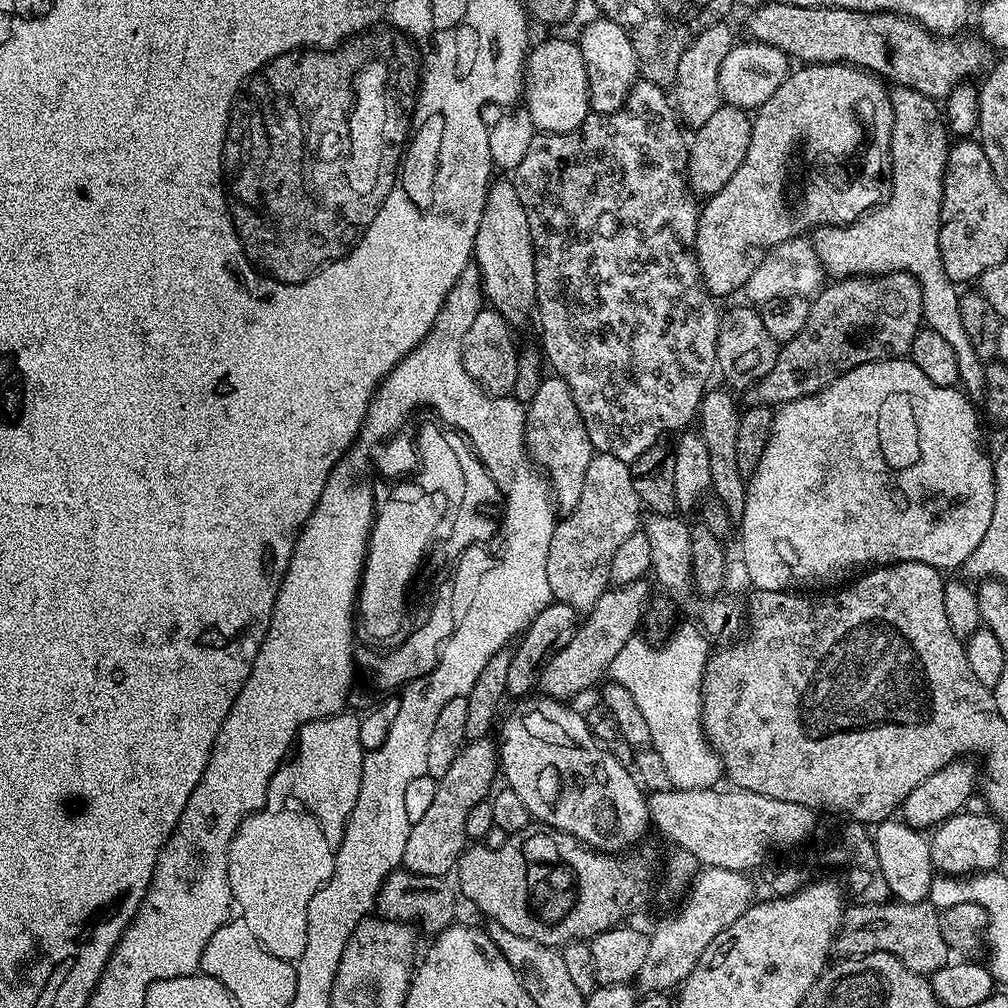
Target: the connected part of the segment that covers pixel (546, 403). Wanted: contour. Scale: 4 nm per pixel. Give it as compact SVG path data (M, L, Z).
M552 374L541 380L538 394L527 401L524 446L532 463L546 477L554 493L557 509L564 514L572 512L574 506L578 506L578 498L582 498L586 469L590 467L594 449L570 386L566 386L564 379L558 375Z

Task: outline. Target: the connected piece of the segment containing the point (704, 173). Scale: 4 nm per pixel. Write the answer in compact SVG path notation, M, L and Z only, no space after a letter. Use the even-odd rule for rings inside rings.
M724 104L702 127L695 129L688 150L688 187L697 197L707 198L718 194L730 178L734 178L734 170L742 166L742 158L746 158L746 150L750 146L752 133L752 116L745 109L736 108L732 104Z

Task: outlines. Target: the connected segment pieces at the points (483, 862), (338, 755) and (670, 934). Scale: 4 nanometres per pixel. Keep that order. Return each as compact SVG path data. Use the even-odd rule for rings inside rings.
M529 826L521 832L513 832L508 840L503 843L498 850L488 849L485 846L468 846L460 853L460 860L456 863L454 869L455 883L458 885L458 892L461 897L464 896L480 912L485 912L491 923L498 926L506 926L506 930L511 930L513 934L522 934L522 938L530 938L534 942L548 944L551 948L560 948L563 945L573 942L588 942L592 937L600 932L605 932L611 928L617 927L627 918L631 912L636 912L648 900L648 895L652 892L652 868L640 856L628 856L632 854L609 854L606 852L597 852L595 848L590 848L582 843L578 838L570 834L560 832L556 828L547 826Z
M338 718L335 723L327 719L304 724L297 732L296 770L292 778L286 768L281 768L271 776L265 809L270 812L283 811L292 791L293 796L301 802L299 805L311 813L322 827L326 842L333 850L339 848L361 790L366 755L362 740L364 734L360 731L356 718Z
M704 866L697 871L683 897L684 905L669 920L662 921L656 933L653 931L648 937L650 950L638 977L639 987L644 987L645 993L667 993L672 990L668 988L676 990L683 985L694 966L698 966L698 958L702 958L706 946L710 946L710 942L714 942L726 926L738 922L746 909L752 907L752 878L743 872L725 868Z

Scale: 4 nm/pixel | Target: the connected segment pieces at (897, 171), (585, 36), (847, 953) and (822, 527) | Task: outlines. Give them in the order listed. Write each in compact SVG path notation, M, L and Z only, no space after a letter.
M899 86L893 87L890 95L894 110L890 191L883 204L865 212L852 224L815 229L816 253L825 273L836 280L885 276L891 272L913 276L922 290L923 323L950 342L954 358L958 358L959 387L973 401L980 402L986 386L986 361L978 358L962 327L961 293L956 292L957 285L946 274L946 266L942 266L942 250L938 246L950 132L941 105L931 96Z
M607 18L595 19L585 26L584 33L578 36L578 43L588 74L588 107L593 113L608 116L628 101L640 76L640 60L625 28Z
M931 902L853 903L844 909L844 921L840 923L840 932L836 936L834 948L844 958L885 952L898 958L919 976L928 978L950 962L950 949L946 940L942 938L939 918L938 910Z
M897 358L897 359L895 359L895 360L875 360L875 362L874 362L874 363L872 363L872 364L859 364L859 366L858 366L858 367L856 367L856 368L855 368L855 369L854 369L854 370L850 370L850 371L849 371L849 372L847 372L847 373L846 373L846 374L842 374L842 375L841 375L841 376L840 376L840 377L839 377L839 378L838 378L838 379L836 379L836 381L835 381L835 382L833 382L833 383L832 383L832 384L827 384L827 385L826 385L826 386L825 386L825 388L823 388L823 390L822 390L822 391L821 391L821 392L815 392L815 394L813 394L813 396L807 396L807 397L806 397L806 398L798 398L798 399L797 399L797 400L795 400L795 401L794 401L794 402L790 402L790 403L789 403L789 404L782 404L782 405L779 405L779 407L777 407L777 408L776 408L776 409L775 409L775 412L774 412L774 415L773 415L773 418L772 418L772 429L771 429L771 430L770 430L770 432L769 432L769 441L768 441L768 442L766 442L766 448L765 448L765 450L763 450L763 451L762 451L762 458L761 458L761 461L760 461L760 462L758 462L758 466L757 466L757 468L756 468L756 469L755 469L755 470L754 470L754 472L753 472L753 474L752 474L752 476L751 476L751 477L749 477L749 478L748 478L748 479L747 479L747 480L746 480L746 487L747 487L747 489L748 489L748 493L747 493L747 494L746 494L746 506L745 506L745 507L744 507L744 513L743 513L743 514L742 514L742 518L741 518L741 519L740 519L740 520L739 520L739 522L738 522L738 532L739 532L739 528L740 528L740 556L741 556L741 558L742 558L742 559L744 559L744 572L745 572L745 574L746 574L746 575L748 575L748 580L749 580L749 582L750 582L750 583L752 583L752 584L753 584L753 585L752 585L752 586L751 586L751 587L752 587L752 588L753 588L753 589L756 589L756 590L759 590L759 591L762 591L762 592L786 592L786 591L789 591L789 590L792 590L792 589L795 589L795 588L797 588L797 589L800 589L800 590L812 590L812 589L815 589L815 588L812 588L812 587L814 587L814 586L815 586L815 584L828 584L828 583L830 583L830 582L831 582L831 580L836 580L836 579L838 579L838 578L839 578L839 576L844 576L844 575L846 575L846 574L847 574L847 572L848 572L848 568L860 568L860 569L859 569L859 570L864 570L864 569L867 569L867 568L868 568L868 567L869 567L869 566L883 566L883 565L886 565L886 564L895 564L895 563L897 563L897 562L899 562L899 561L902 561L902 560L913 560L913 561L914 561L914 562L922 562L922 563L923 563L923 564L925 564L925 565L926 565L926 566L934 566L934 567L935 567L935 568L938 568L938 569L941 569L941 570L947 570L947 568L956 568L956 567L958 567L958 566L959 566L959 564L960 564L960 567L961 567L961 566L964 566L964 565L967 565L967 563L968 563L968 561L969 561L969 560L971 560L971 558L972 558L972 555L973 555L973 554L974 554L974 550L978 550L978 546L979 546L979 545L980 545L980 543L981 543L981 542L982 542L982 538L986 538L986 526L990 526L990 514L991 514L991 513L992 513L992 494L993 494L993 491L994 491L994 481L993 481L993 478L992 478L992 469L993 469L993 467L994 467L994 460L993 460L993 457L992 457L992 456L991 456L991 455L989 455L989 456L987 456L987 454L986 454L986 453L984 453L984 448L983 448L983 446L982 446L982 445L980 445L980 420L981 420L981 417L980 417L980 416L979 416L979 415L978 415L978 412L977 412L977 416L978 416L978 417L976 417L976 412L975 412L975 410L974 410L974 409L972 409L972 407L974 407L974 404L973 404L973 401L972 401L972 400L971 400L971 399L969 399L969 397L968 397L968 396L967 396L967 395L965 395L965 393L964 393L964 392L963 392L963 391L961 391L961 389L960 389L960 388L959 388L959 387L955 387L955 388L939 388L939 387L938 387L938 386L934 386L934 382L930 382L930 378L926 378L926 374L922 374L922 370L918 370L918 366L914 366L914 362L913 362L913 361L912 361L912 360L911 360L911 359L910 359L910 358Z

